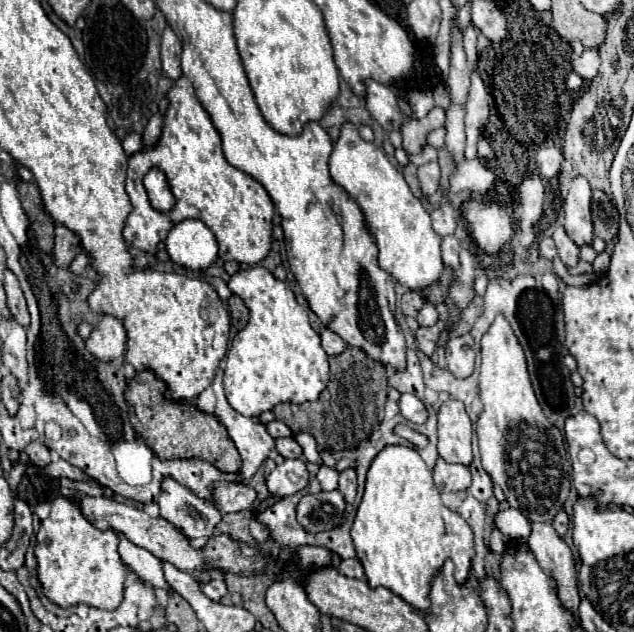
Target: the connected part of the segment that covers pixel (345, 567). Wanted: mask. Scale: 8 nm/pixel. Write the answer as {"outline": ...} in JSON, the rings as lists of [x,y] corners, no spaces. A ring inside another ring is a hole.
{"outline":[[[342,559],[342,563],[338,565],[338,571],[346,577],[354,577],[354,579],[364,579],[364,567],[360,563],[360,559]]]}

